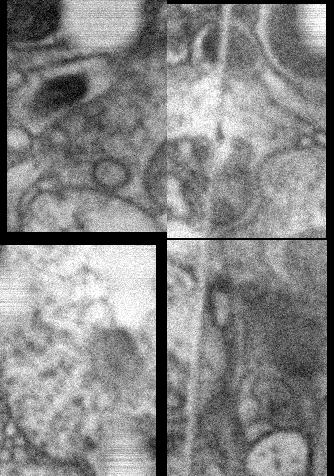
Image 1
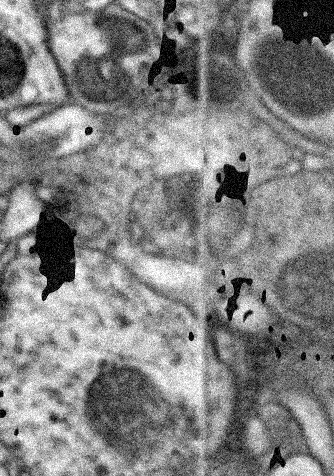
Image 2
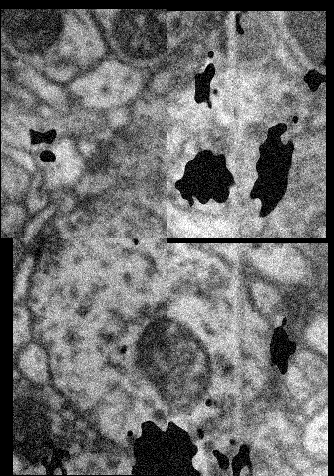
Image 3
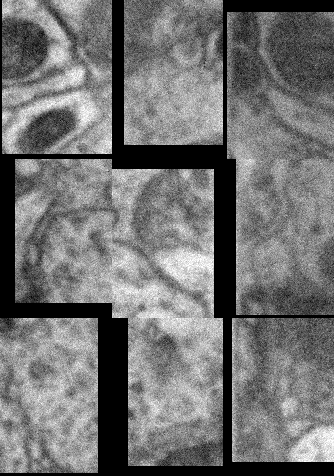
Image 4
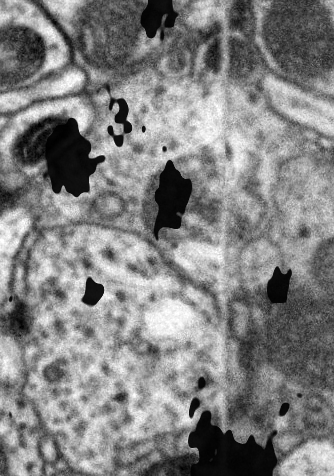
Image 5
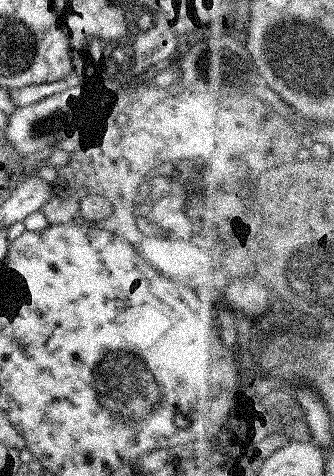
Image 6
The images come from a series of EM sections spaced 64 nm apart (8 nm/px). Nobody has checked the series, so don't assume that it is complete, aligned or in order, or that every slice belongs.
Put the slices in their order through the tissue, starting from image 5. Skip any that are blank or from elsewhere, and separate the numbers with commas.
5, 4, 1, 6, 2, 3

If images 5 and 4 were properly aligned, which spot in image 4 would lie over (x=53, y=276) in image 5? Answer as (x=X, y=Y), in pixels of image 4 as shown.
(x=67, y=261)

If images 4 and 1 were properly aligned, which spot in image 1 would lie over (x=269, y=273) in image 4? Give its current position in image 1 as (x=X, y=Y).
(x=237, y=263)

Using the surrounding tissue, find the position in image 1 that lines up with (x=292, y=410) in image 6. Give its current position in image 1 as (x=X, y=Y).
(x=282, y=395)

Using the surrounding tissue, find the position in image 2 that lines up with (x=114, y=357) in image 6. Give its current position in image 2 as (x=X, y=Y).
(x=110, y=375)

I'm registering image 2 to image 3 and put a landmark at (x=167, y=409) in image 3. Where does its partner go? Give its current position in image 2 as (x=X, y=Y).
(x=129, y=459)

